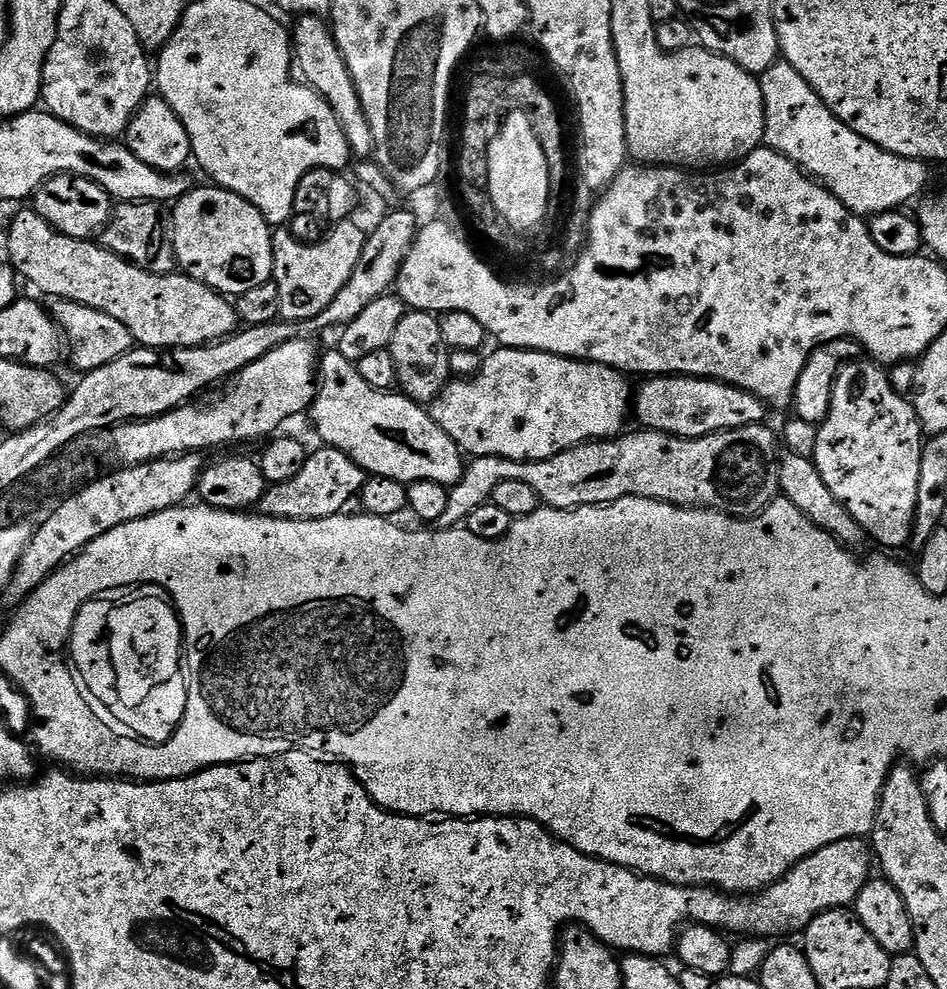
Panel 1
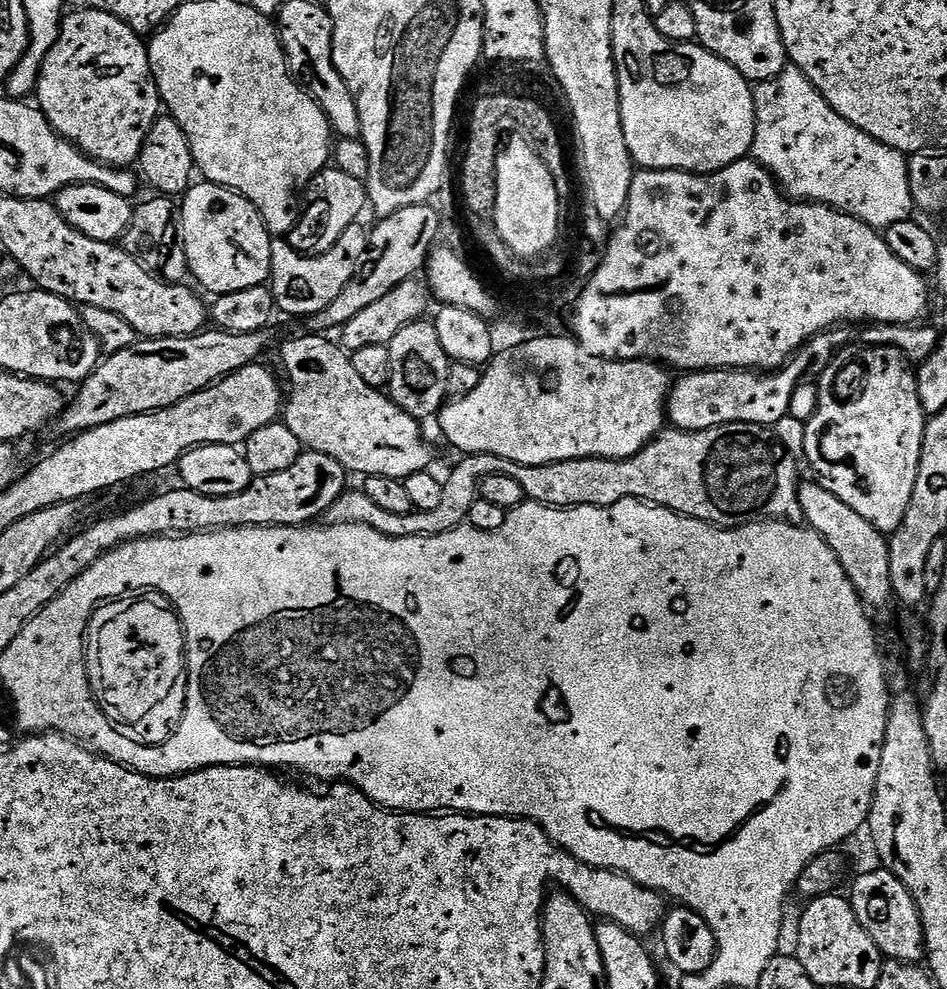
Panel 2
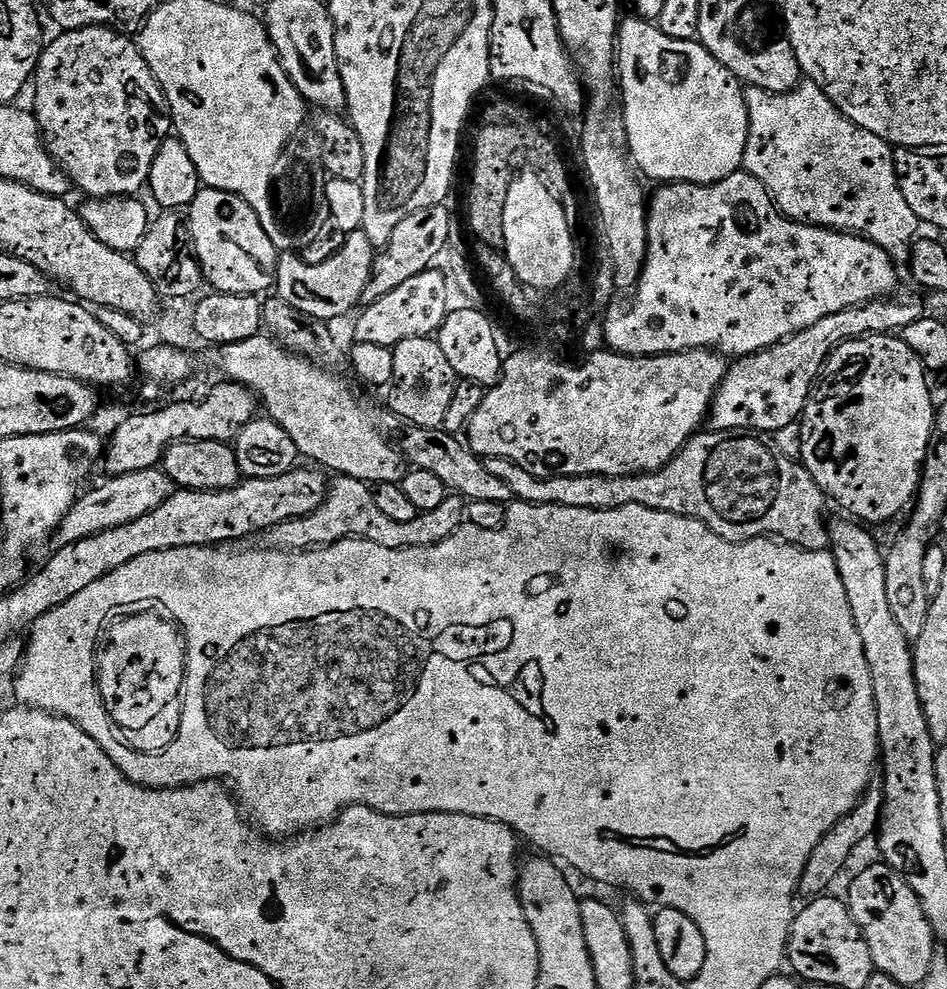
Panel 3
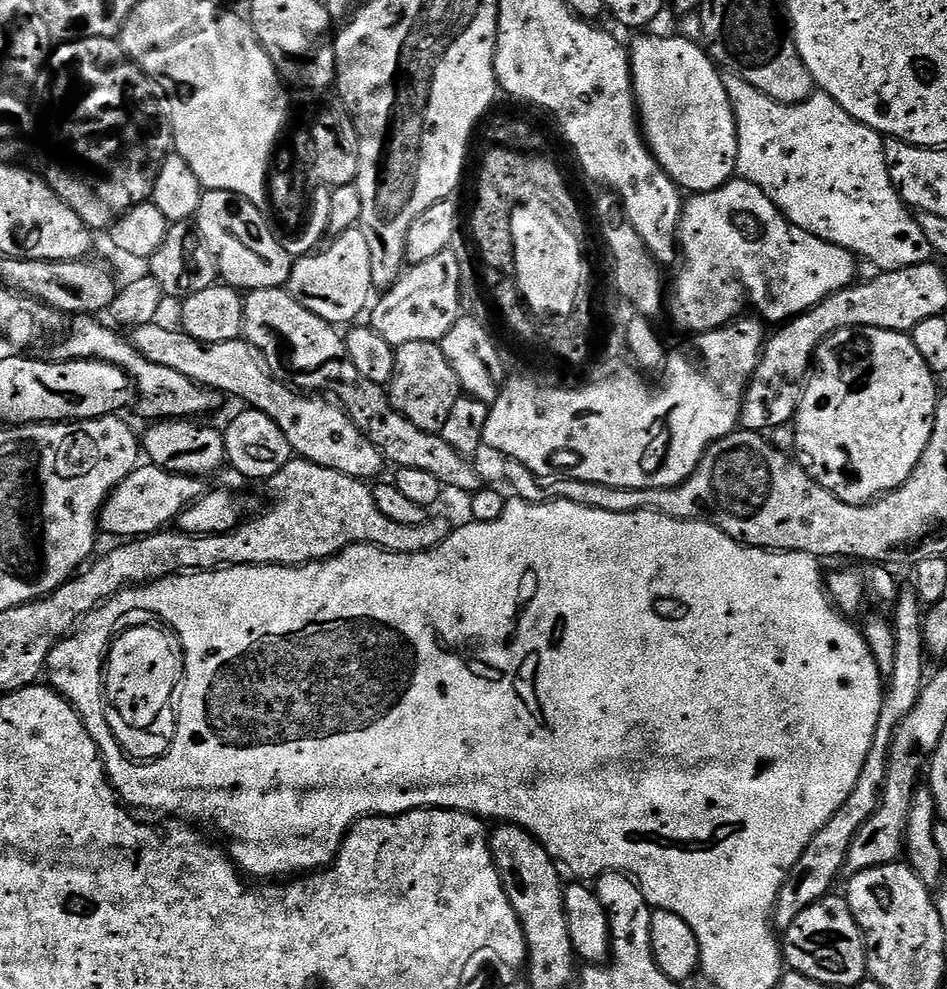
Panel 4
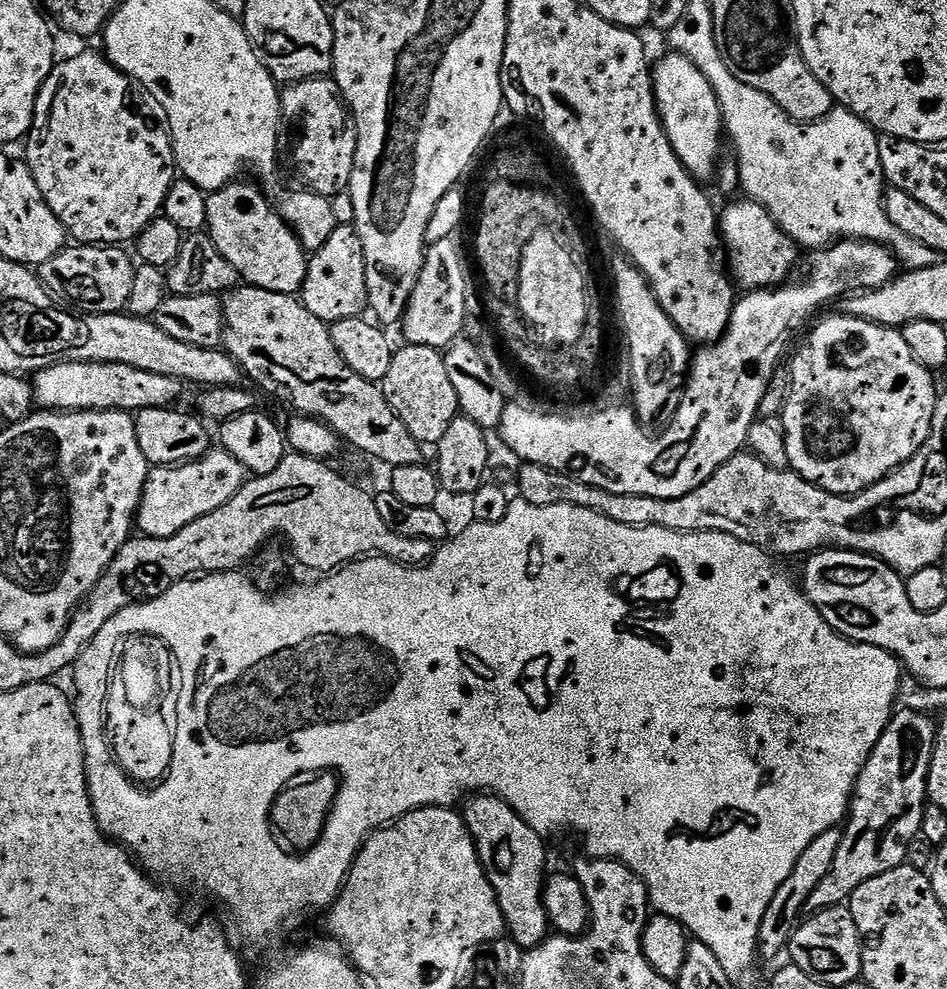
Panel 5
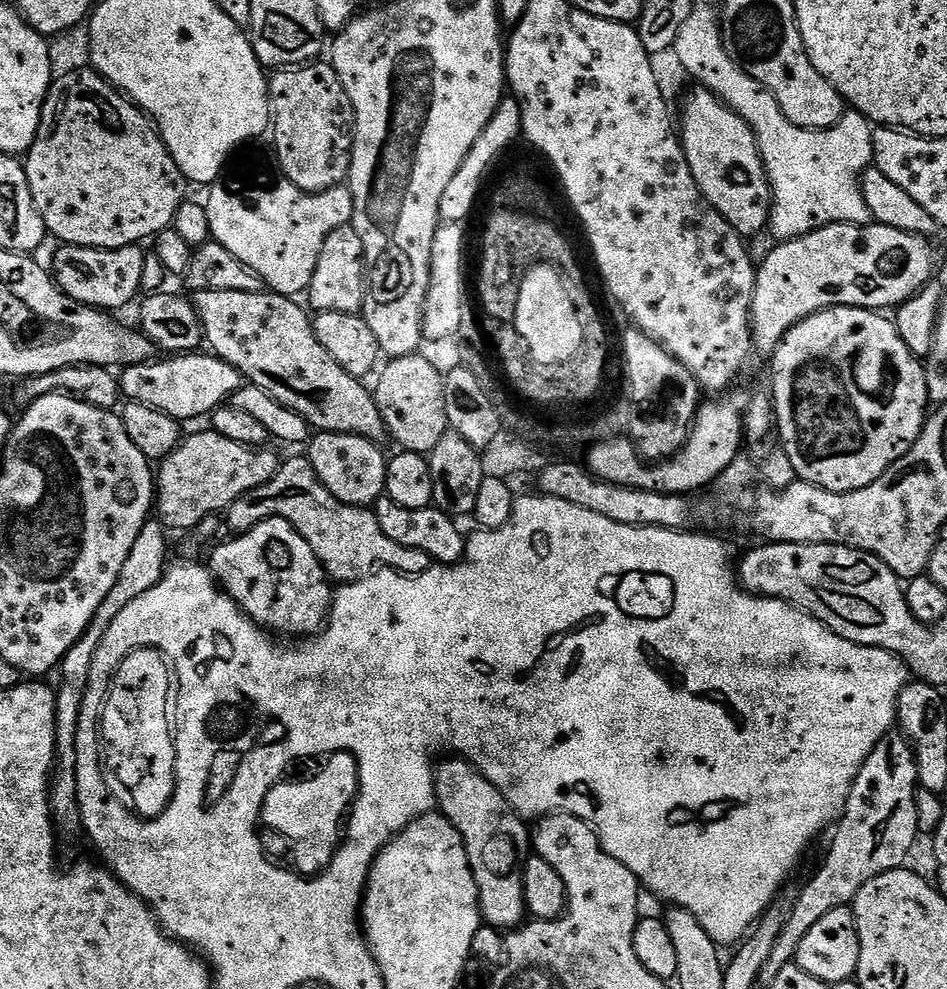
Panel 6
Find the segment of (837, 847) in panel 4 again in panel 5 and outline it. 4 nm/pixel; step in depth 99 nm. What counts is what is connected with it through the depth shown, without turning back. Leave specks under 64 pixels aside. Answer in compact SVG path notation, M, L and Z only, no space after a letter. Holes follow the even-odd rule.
M840 830L818 834L818 838L814 838L806 850L802 850L798 862L794 862L794 870L790 870L786 882L782 882L774 898L770 898L770 906L766 906L766 914L762 914L762 926L758 930L758 956L761 961L772 960L787 949L792 930L801 919L800 911L803 913L807 909L810 894L818 890L818 882L822 882L822 878L826 878L834 866L834 854L838 854L843 837L844 833Z

